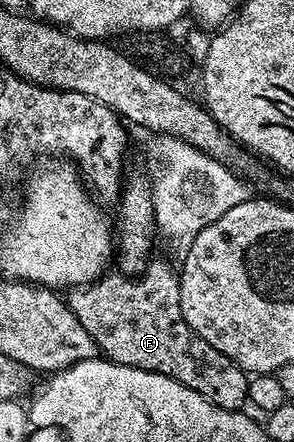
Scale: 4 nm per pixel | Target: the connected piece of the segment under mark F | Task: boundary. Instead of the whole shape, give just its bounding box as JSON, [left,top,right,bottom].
[67,259,250,410]

